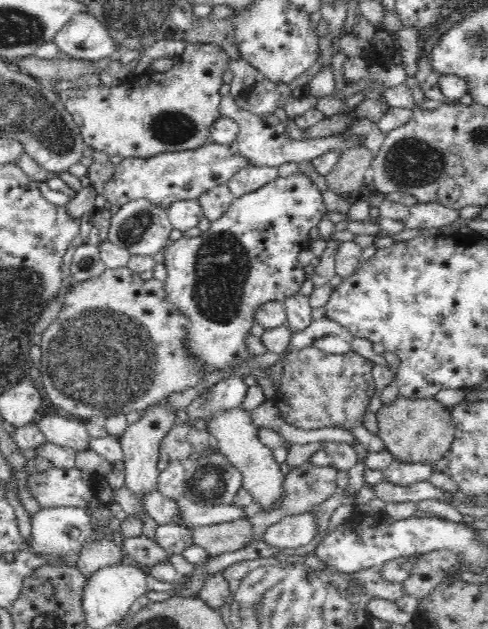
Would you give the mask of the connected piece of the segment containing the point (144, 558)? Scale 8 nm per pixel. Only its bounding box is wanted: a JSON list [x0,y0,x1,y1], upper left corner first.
[120,534,170,568]

